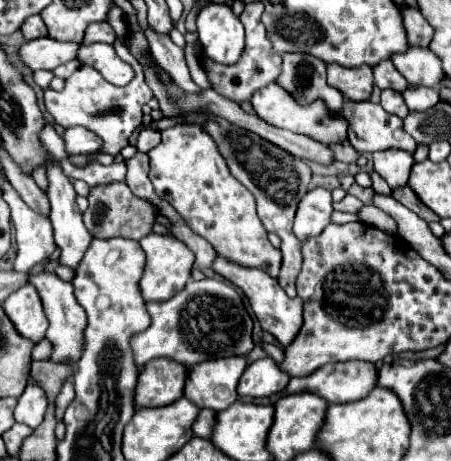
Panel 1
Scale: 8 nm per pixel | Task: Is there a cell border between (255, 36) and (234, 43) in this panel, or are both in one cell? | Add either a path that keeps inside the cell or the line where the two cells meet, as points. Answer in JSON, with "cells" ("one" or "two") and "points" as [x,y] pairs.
{"cells":"two","points":[[205,55],[213,63],[223,64],[225,67],[232,67],[234,64],[239,63],[245,50],[245,28],[240,22],[239,17]]}

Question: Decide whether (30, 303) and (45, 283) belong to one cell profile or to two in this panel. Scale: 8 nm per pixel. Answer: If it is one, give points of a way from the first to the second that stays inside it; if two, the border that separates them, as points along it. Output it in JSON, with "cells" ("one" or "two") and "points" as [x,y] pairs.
{"cells":"two","points":[[31,283],[36,287],[37,295],[40,295],[40,300],[42,306],[44,307],[46,318],[49,322],[49,326],[45,337]]}

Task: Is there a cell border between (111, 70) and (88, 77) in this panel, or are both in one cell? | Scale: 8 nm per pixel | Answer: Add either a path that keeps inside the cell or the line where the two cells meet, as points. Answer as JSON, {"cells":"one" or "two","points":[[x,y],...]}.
{"cells":"two","points":[[82,65],[95,68],[114,86],[127,86],[134,79],[135,72],[131,64],[123,61],[116,54],[113,44]]}

